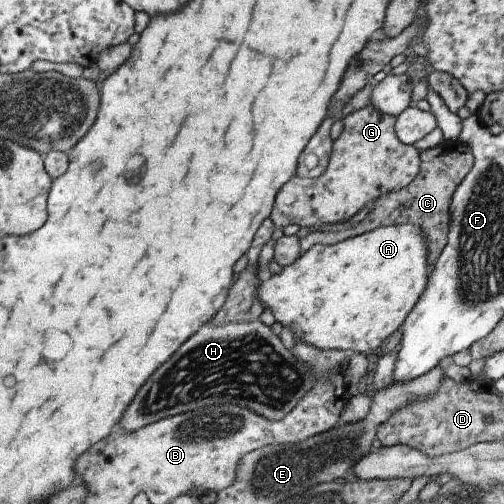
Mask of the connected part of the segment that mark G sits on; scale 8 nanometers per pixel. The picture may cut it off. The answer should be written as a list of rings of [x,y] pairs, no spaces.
[[[368,104],[345,111],[340,120],[343,129],[332,141],[325,170],[314,179],[293,176],[275,196],[271,222],[275,227],[287,225],[319,226],[335,224],[353,216],[367,202],[382,194],[405,188],[419,168],[419,153],[412,145],[403,144],[395,134],[393,115]]]

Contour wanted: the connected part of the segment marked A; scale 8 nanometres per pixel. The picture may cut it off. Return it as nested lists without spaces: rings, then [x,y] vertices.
[[[413,223],[384,225],[330,245],[313,245],[303,251],[277,274],[262,275],[254,297],[267,308],[276,322],[289,328],[292,338],[319,350],[335,349],[346,353],[369,355],[393,334],[407,313],[420,301],[428,270],[426,242],[420,228]]]

